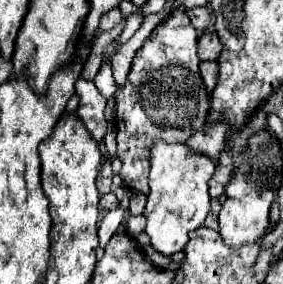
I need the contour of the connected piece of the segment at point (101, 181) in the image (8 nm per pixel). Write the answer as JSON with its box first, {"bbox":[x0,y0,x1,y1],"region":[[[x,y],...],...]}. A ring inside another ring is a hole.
{"bbox":[96,160,112,196],"region":[[[106,160],[102,172],[96,178],[96,186],[98,186],[100,196],[104,196],[104,194],[110,192],[110,184],[112,184],[112,168],[110,168],[110,160]]]}

